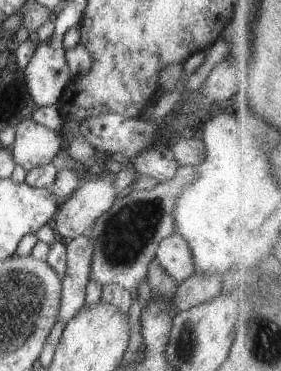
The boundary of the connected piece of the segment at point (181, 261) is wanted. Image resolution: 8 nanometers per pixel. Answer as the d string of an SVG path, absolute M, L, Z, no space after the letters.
M176 232L159 242L155 259L177 283L184 282L195 273L195 262L190 245Z

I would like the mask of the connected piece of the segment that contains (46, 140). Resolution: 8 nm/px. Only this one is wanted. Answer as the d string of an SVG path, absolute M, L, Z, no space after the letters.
M28 119L16 125L15 142L9 151L17 165L30 172L33 168L52 163L61 148L62 144L53 130Z

